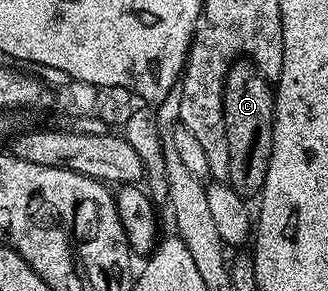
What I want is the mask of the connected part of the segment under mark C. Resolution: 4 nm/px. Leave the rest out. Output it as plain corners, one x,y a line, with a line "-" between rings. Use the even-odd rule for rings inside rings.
238,62
225,76
223,90
223,122
227,134
227,150
231,154
228,185
244,198
256,197
265,185
267,166
273,145
274,89
252,64

